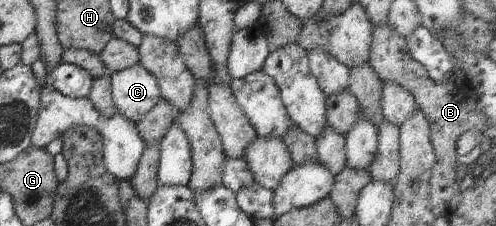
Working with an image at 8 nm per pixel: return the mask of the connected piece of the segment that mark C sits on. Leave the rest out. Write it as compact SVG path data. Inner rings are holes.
M139 63L111 73L110 77L118 114L133 123L139 122L161 100L157 79Z

